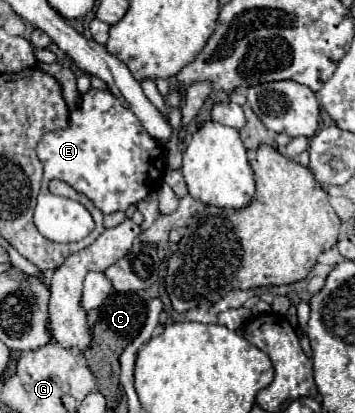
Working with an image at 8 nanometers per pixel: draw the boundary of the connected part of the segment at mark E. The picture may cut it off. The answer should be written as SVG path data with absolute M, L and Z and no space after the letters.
M98 89L82 95L80 105L70 111L68 129L50 131L42 137L38 157L44 163L42 183L48 185L52 179L66 181L78 193L90 197L104 215L126 211L150 193L148 171L152 161L154 165L158 163L156 183L160 181L160 169L166 169L164 149L142 129L134 113L126 111L110 91Z

